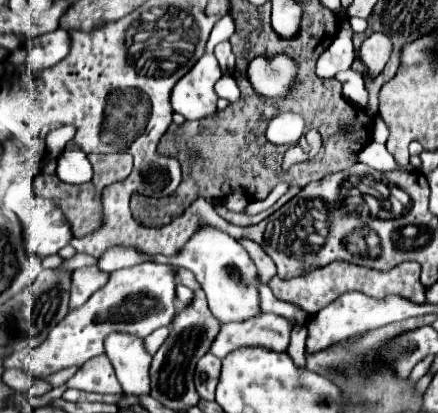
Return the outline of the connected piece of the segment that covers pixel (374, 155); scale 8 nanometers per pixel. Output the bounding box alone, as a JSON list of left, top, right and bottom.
[358,143,414,173]

